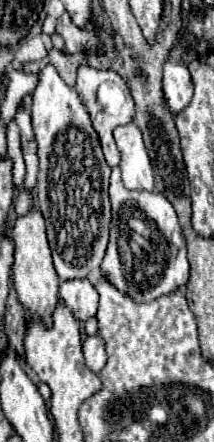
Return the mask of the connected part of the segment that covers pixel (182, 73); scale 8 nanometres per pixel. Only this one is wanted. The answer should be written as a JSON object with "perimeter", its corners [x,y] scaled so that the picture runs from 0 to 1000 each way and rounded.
{"perimeter":[[[776,138],[766,143],[766,219],[804,256],[850,251],[897,229],[897,174],[869,147],[841,138]]]}

